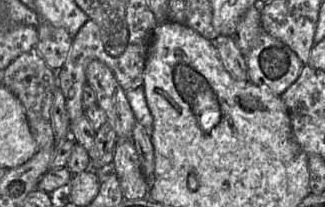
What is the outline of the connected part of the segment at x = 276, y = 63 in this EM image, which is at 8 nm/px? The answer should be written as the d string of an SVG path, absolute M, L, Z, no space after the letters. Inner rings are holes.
M262 30L245 56L248 80L281 95L300 75L304 66L294 51Z

